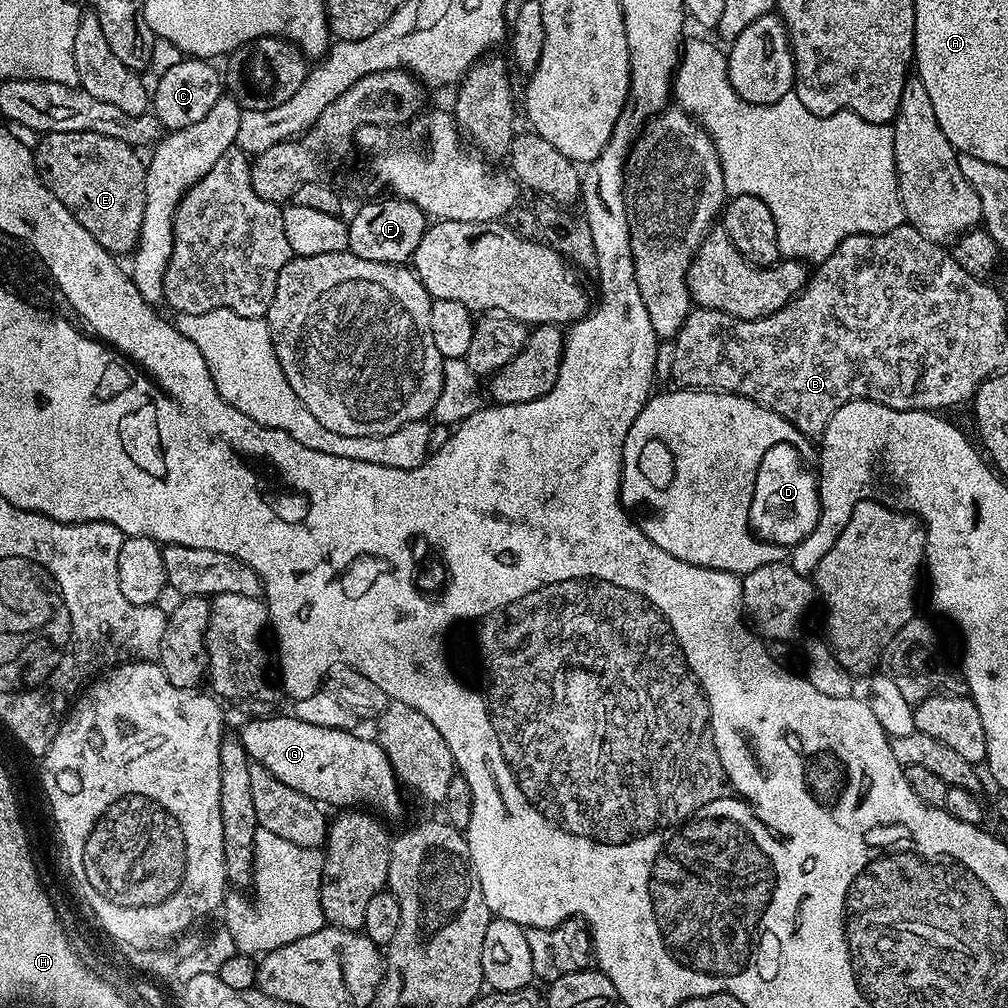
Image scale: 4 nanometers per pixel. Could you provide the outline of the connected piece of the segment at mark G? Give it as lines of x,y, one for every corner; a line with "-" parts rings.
268,716
265,720
252,720
238,732
240,741
248,751
249,760
261,766
278,782
286,782
290,790
306,794
306,798
315,800
321,806
344,804
340,806
363,806
375,810
381,817
396,816
400,812
401,785
396,779
390,758
375,740
364,736
355,736
344,728
323,728
320,724
311,724
308,720
299,720
296,716

